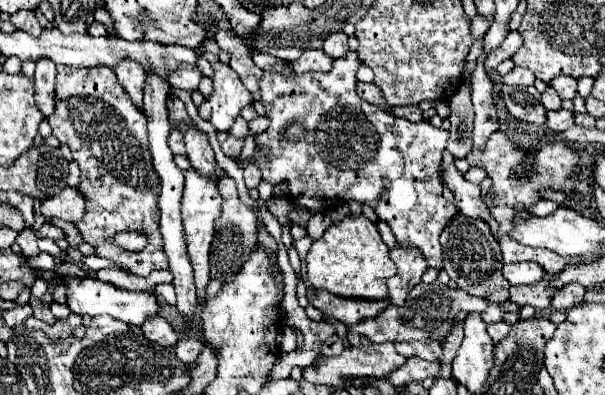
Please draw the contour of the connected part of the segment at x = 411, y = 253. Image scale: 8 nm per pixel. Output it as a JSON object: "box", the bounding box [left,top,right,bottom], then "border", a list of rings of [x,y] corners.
{"box":[388,244,426,306],"border":[[[400,244],[390,250],[390,258],[398,266],[398,274],[388,278],[388,298],[390,304],[400,306],[426,272],[426,260],[416,248],[402,248]]]}

